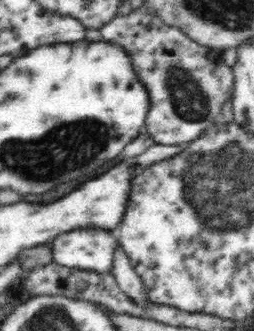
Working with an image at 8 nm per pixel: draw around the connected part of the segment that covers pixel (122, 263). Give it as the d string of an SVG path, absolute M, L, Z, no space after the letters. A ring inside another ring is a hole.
M116 249L114 268L111 273L118 281L122 292L126 294L129 300L143 308L152 308L158 305L156 301L152 301L148 296L148 289L142 277L134 270L130 257L124 252L124 249Z

